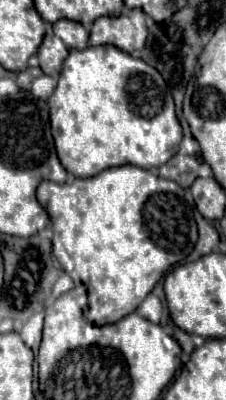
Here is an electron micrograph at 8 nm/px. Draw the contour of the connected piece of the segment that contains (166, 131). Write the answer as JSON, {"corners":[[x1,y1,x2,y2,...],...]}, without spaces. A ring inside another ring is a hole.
{"corners":[[114,45,72,49,48,107,60,163,76,177,92,177,120,165,160,167,176,155,182,141,182,127,164,77]]}

